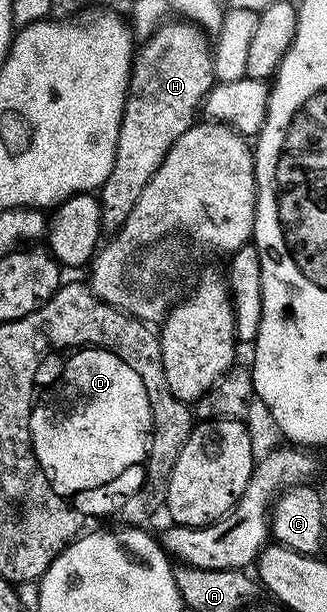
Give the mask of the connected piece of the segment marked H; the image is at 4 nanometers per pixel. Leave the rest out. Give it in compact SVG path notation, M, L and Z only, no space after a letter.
M167 20L159 26L154 35L141 43L137 47L134 61L130 67L130 90L132 93L126 99L126 107L122 113L122 123L120 124L120 136L116 140L116 160L112 160L112 172L108 172L108 180L104 180L104 184L100 188L100 201L102 203L102 229L106 232L116 232L124 224L124 220L128 220L128 216L132 216L132 208L136 208L136 200L140 200L140 192L144 192L144 188L148 184L148 180L152 180L152 176L156 172L156 168L160 168L160 164L164 160L164 156L168 156L168 152L172 148L172 144L176 144L176 140L180 140L180 136L184 136L184 132L188 132L188 128L194 125L196 115L206 95L215 86L216 79L214 76L214 55L212 53L212 42L208 34L198 25L185 20Z

